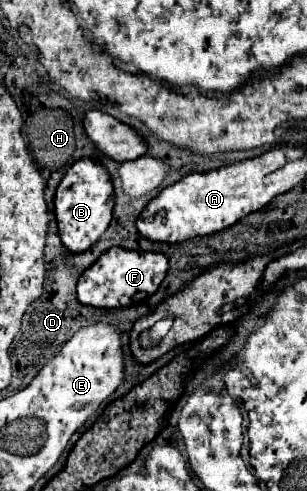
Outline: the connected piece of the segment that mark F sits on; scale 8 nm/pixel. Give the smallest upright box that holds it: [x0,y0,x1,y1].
[77,248,169,308]

